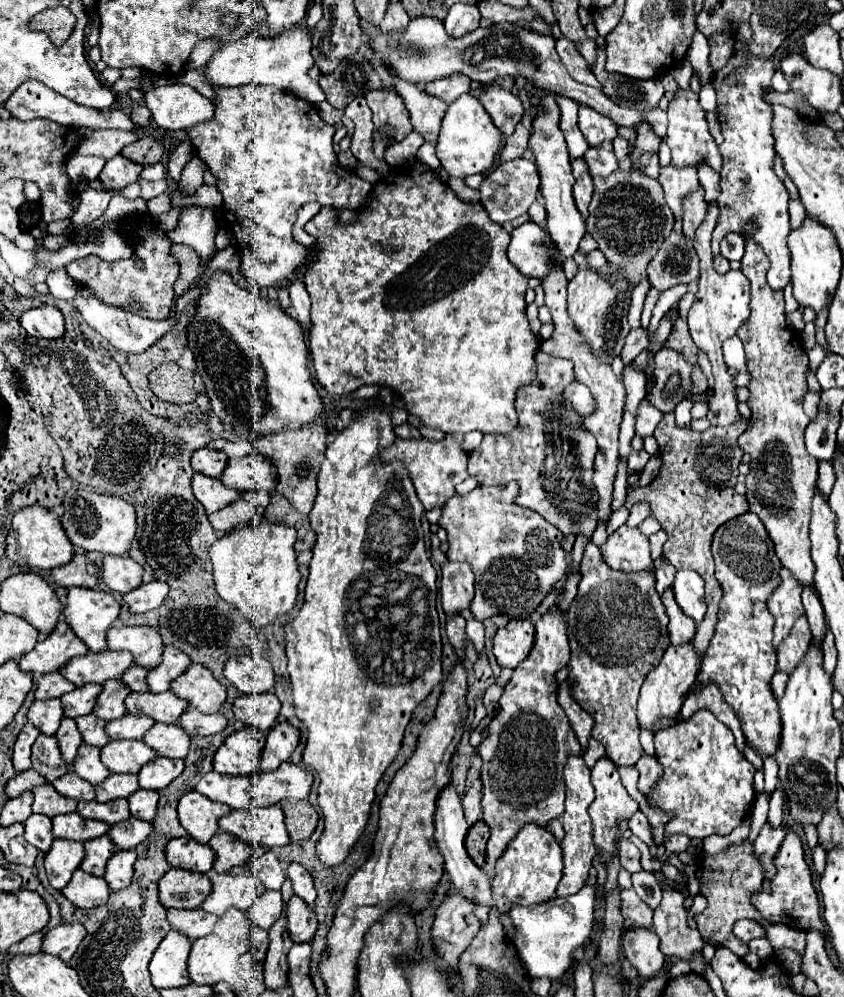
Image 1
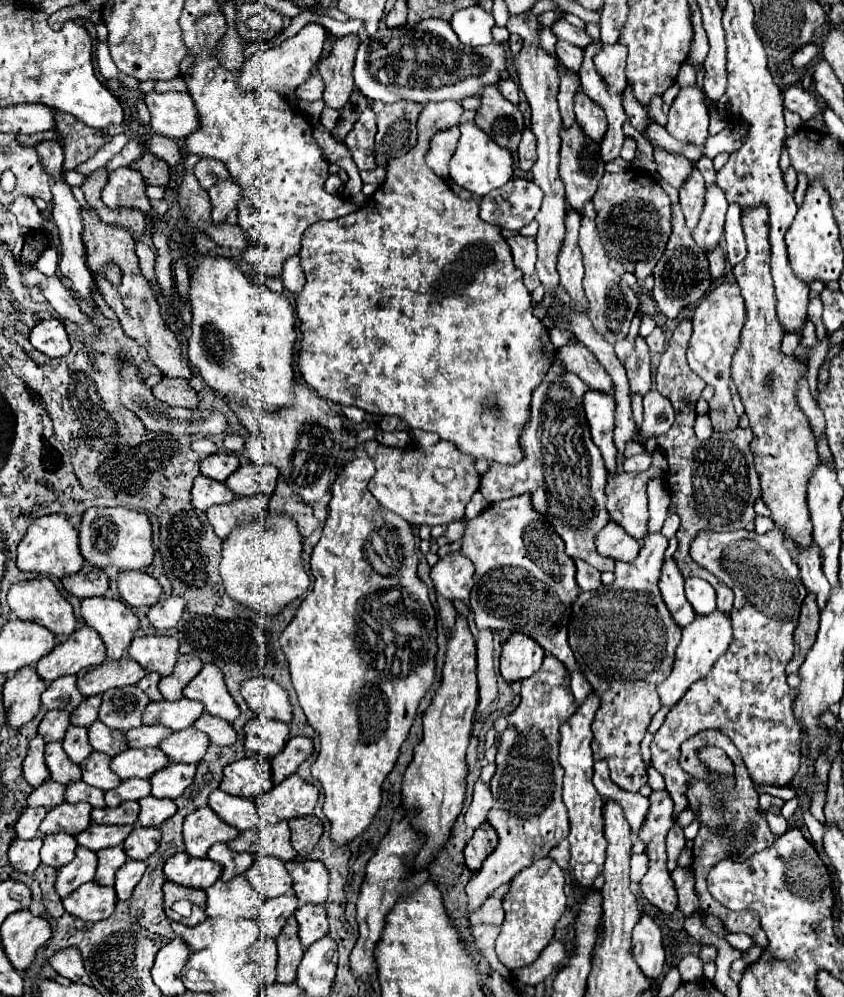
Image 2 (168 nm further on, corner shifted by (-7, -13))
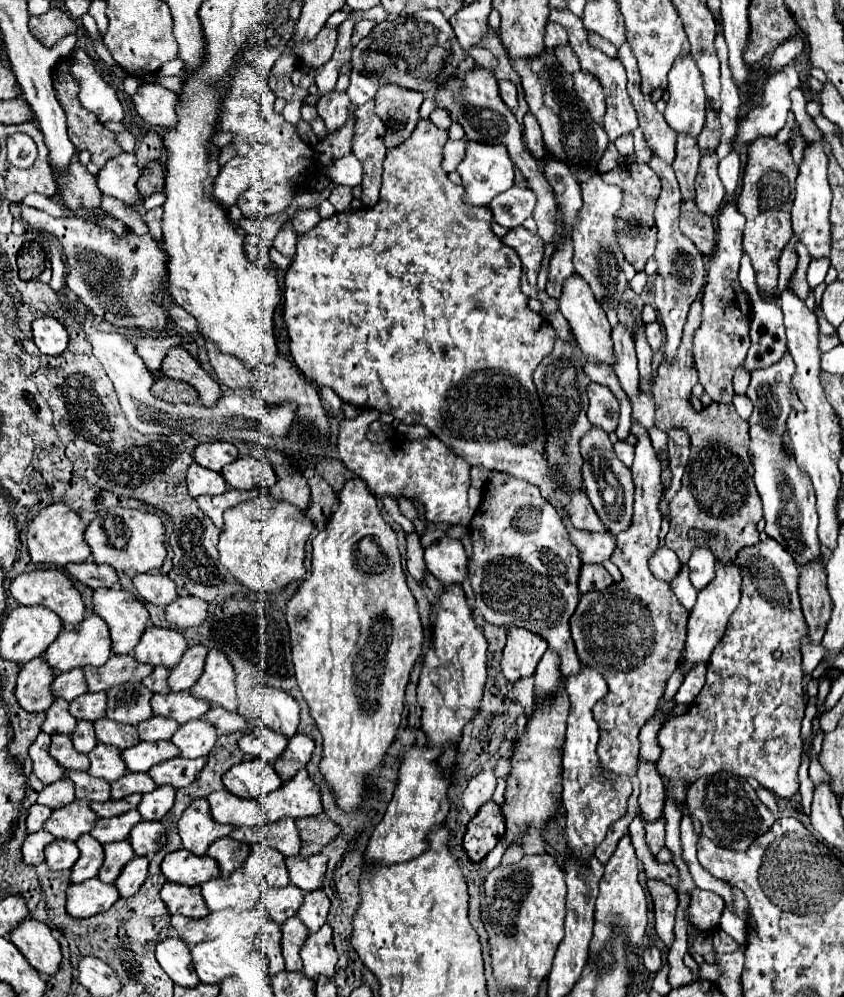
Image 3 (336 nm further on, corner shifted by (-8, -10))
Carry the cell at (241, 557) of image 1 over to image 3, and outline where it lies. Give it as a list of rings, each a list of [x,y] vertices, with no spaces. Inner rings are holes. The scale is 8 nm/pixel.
[[[259,495],[253,501],[231,507],[223,515],[225,527],[217,549],[221,563],[249,591],[273,593],[305,577],[305,543],[313,531],[311,521],[291,503]]]

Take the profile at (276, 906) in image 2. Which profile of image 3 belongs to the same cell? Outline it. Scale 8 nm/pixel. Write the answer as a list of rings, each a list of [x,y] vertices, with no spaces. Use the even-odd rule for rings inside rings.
[[[287,885],[285,889],[269,889],[263,895],[265,907],[271,915],[271,919],[279,925],[283,925],[289,917],[293,917],[303,903],[303,893],[295,885]]]

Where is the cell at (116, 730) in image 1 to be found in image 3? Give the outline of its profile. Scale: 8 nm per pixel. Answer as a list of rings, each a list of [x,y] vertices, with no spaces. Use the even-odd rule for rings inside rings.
[[[153,715],[151,719],[141,721],[137,725],[139,741],[161,741],[161,739],[169,739],[177,729],[179,729],[177,721],[173,721],[173,719],[159,719],[157,715]]]

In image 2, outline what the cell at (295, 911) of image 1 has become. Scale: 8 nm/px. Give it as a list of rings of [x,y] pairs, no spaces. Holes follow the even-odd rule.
[[[302,904],[296,912],[294,918],[298,922],[300,930],[300,942],[302,946],[310,946],[322,936],[328,934],[328,920],[326,920],[326,908],[324,906],[312,906],[312,904]]]

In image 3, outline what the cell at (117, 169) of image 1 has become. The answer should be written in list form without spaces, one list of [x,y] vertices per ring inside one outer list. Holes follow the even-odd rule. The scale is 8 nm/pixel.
[[[123,153],[105,163],[105,167],[97,175],[97,187],[103,195],[115,197],[123,201],[127,207],[133,207],[133,187],[139,175],[141,169],[137,167],[135,155]]]

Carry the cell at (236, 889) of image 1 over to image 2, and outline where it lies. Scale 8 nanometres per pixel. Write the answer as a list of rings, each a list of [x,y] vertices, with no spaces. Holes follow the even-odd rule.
[[[244,876],[232,878],[232,882],[218,880],[210,888],[206,888],[206,916],[216,918],[256,918],[260,916],[262,896],[250,886]]]

